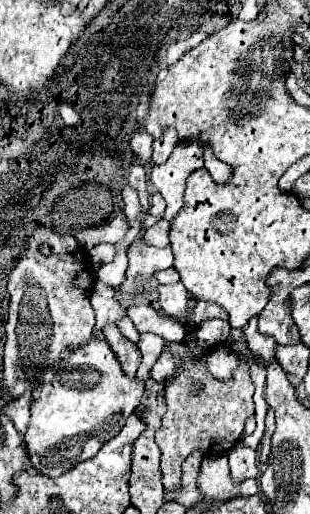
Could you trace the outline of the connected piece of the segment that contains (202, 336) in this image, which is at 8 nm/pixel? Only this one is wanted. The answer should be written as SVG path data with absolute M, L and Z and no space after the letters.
M211 319L211 321L203 321L197 331L195 331L195 337L197 337L197 345L217 345L217 343L223 343L229 335L231 327L227 321L221 321L221 319Z

